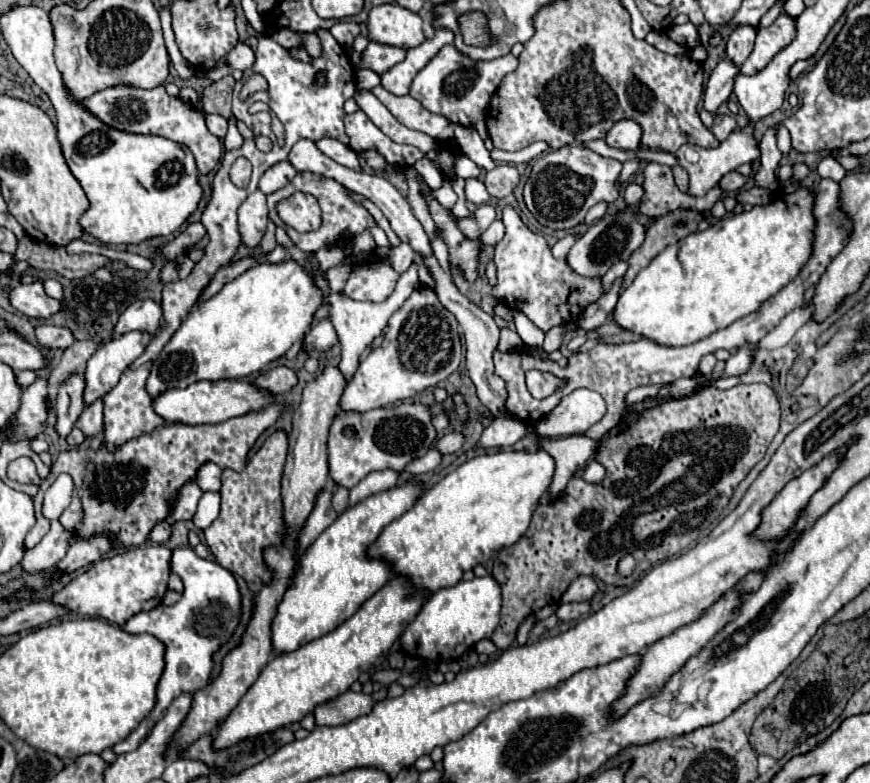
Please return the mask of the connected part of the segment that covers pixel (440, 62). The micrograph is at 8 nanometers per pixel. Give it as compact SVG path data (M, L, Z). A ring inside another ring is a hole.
M449 44L449 46L443 46L437 52L437 56L413 78L409 96L419 100L423 108L427 108L429 112L441 114L455 124L475 126L479 120L485 118L489 100L495 94L501 80L505 78L505 74L513 72L517 64L519 62L513 54L507 54L489 62L475 62L469 56L457 52L453 44Z

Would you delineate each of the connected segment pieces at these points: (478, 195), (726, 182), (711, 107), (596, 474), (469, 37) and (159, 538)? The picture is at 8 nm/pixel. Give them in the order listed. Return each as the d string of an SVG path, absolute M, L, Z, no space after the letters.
M477 178L465 180L465 198L469 202L487 202L489 196L485 194L485 184Z
M737 172L725 174L725 176L721 178L721 182L719 182L719 186L721 186L721 188L727 188L727 192L737 192L743 184L745 184L745 178L743 178L741 174L737 174Z
M723 60L717 64L717 68L713 70L713 74L709 76L709 82L705 84L703 90L703 108L711 114L715 114L715 110L727 102L729 94L733 92L733 78L739 74L739 66L735 66L729 60Z
M587 462L585 470L583 470L583 474L581 474L581 478L583 478L583 480L593 482L593 484L601 482L601 480L603 480L603 476L605 476L605 468L603 468L601 464L597 464L597 462Z
M477 10L459 16L459 30L461 30L463 42L469 46L489 46L491 44L487 18L485 14Z
M159 522L157 526L153 526L153 530L149 532L149 540L151 542L157 542L157 544L163 544L165 540L169 540L171 536L171 526L167 522Z

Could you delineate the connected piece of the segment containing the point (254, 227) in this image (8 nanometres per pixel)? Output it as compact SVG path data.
M255 190L239 206L239 232L249 248L259 246L267 226L267 202L261 190Z

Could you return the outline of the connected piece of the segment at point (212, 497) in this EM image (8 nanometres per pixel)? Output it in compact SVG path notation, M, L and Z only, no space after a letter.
M205 492L201 496L197 514L193 516L193 524L199 530L205 530L217 516L219 516L219 504L221 504L221 496L217 492Z

